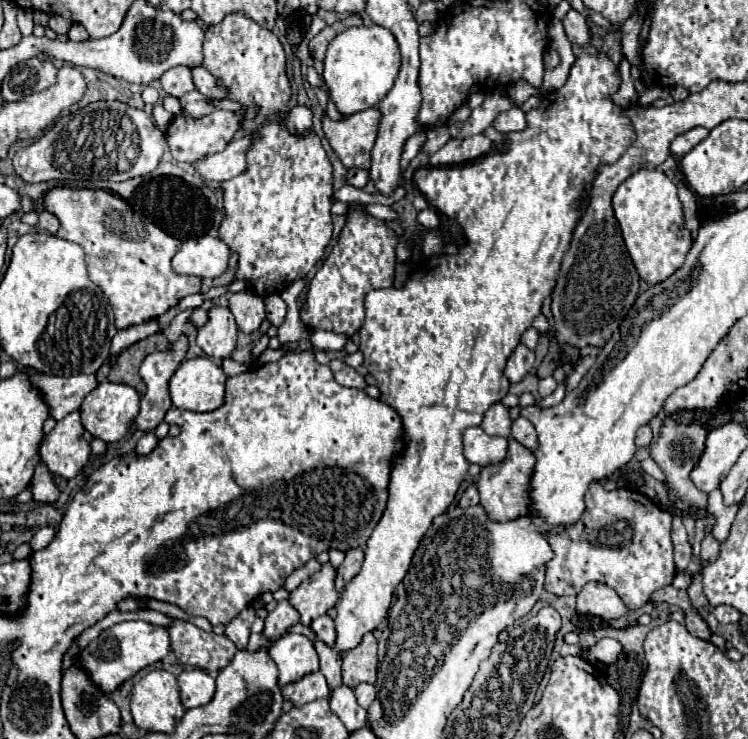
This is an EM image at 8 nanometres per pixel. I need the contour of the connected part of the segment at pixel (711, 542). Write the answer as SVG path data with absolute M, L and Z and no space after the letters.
M706 534L704 542L702 542L702 550L700 550L700 560L714 562L718 554L720 554L720 542L712 534Z

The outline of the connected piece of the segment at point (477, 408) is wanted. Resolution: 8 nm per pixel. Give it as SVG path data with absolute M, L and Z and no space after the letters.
M582 54L578 56L578 60L574 62L574 66L570 68L570 76L566 80L566 84L554 94L548 92L540 106L530 110L526 114L526 120L528 120L528 128L524 132L512 132L508 134L508 140L510 140L510 146L506 152L494 152L494 154L486 154L484 158L476 160L476 162L470 162L470 164L462 164L462 166L446 166L446 168L436 168L436 166L426 166L426 168L418 168L414 172L414 182L418 186L418 190L426 196L426 200L430 202L430 206L438 208L440 212L444 212L446 216L454 218L466 232L466 238L468 238L468 244L460 248L460 252L456 256L438 256L438 260L430 260L426 268L414 272L406 282L404 286L400 288L380 288L380 290L372 290L366 294L364 298L364 308L366 308L366 318L364 318L364 324L360 328L360 352L364 354L364 366L368 368L368 372L376 378L376 386L380 388L382 396L380 396L380 402L392 406L400 420L402 420L402 428L404 428L404 448L400 454L394 456L392 460L392 468L390 468L390 484L388 484L388 504L386 504L386 510L380 518L380 522L376 524L372 536L368 538L368 544L366 544L366 558L364 558L364 564L362 564L362 570L354 576L352 582L346 584L344 592L340 594L340 602L338 602L338 616L336 616L336 632L338 632L338 638L336 638L336 650L342 654L350 648L354 648L356 644L360 644L360 638L364 636L364 632L372 632L374 628L380 626L380 622L386 618L388 610L390 610L390 604L392 604L392 596L394 596L394 590L396 586L402 582L402 578L406 576L408 572L408 566L410 566L410 560L412 560L412 554L414 550L418 548L424 532L432 526L432 520L440 514L446 512L446 508L454 502L454 496L460 488L460 482L464 480L466 472L468 472L468 466L470 462L464 458L462 454L462 432L470 426L478 426L482 422L482 416L484 412L500 402L506 394L508 394L508 388L510 388L510 382L508 378L504 376L504 364L508 360L508 356L512 354L512 348L516 348L516 344L520 344L520 336L526 328L532 326L532 320L540 314L540 308L542 308L542 300L552 292L554 284L556 284L556 276L558 276L558 270L560 270L560 260L564 256L564 252L568 250L568 244L570 244L570 238L572 238L572 230L574 226L578 224L582 212L580 212L580 200L582 200L582 192L586 188L588 182L594 180L596 176L596 168L600 164L612 164L612 160L618 160L622 154L624 154L624 148L632 142L632 128L630 128L630 122L628 118L624 116L624 112L608 98L612 92L616 92L620 88L620 74L618 74L618 68L612 64L612 60L608 56L602 56L602 54Z

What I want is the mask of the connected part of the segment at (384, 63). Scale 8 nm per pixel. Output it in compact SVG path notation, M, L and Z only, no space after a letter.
M360 26L340 32L328 44L322 78L328 88L328 96L336 104L338 112L342 116L352 116L376 106L388 94L398 76L398 68L400 50L392 32L380 26Z

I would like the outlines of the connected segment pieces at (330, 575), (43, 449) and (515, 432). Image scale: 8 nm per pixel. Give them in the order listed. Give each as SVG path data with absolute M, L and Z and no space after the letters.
M326 562L290 594L292 604L296 604L296 610L300 612L302 624L310 624L318 616L326 614L332 606L336 606L338 592L334 588L334 580L336 570L330 562Z
M80 412L68 414L52 432L48 432L38 446L40 460L52 474L74 478L90 458L90 444L84 440Z
M516 418L512 422L512 434L510 434L514 440L518 440L522 446L526 446L528 450L536 450L538 448L538 436L536 436L536 428L530 420L526 418Z

